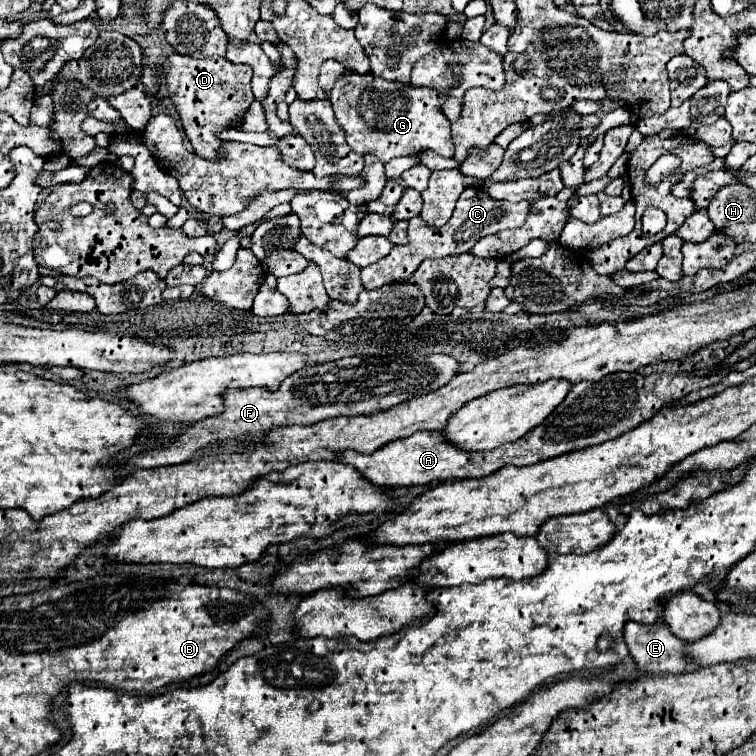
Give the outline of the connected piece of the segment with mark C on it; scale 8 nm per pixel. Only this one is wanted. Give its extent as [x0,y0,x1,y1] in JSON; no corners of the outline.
[362,187,530,289]

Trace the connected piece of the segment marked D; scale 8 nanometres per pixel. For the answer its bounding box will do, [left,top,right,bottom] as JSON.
[162,53,254,161]

